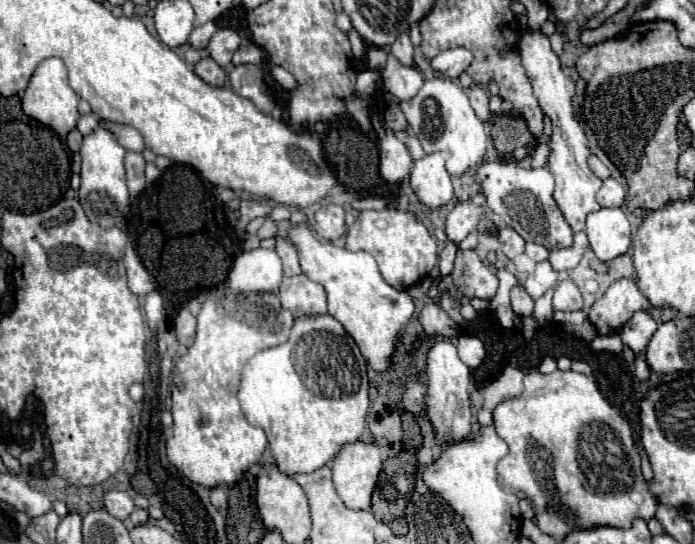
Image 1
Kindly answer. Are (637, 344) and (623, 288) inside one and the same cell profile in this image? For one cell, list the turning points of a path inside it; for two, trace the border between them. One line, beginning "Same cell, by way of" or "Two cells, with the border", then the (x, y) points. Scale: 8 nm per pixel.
Two cells, with the border (618, 332), (630, 321), (636, 311), (641, 310), (649, 313), (659, 324)

